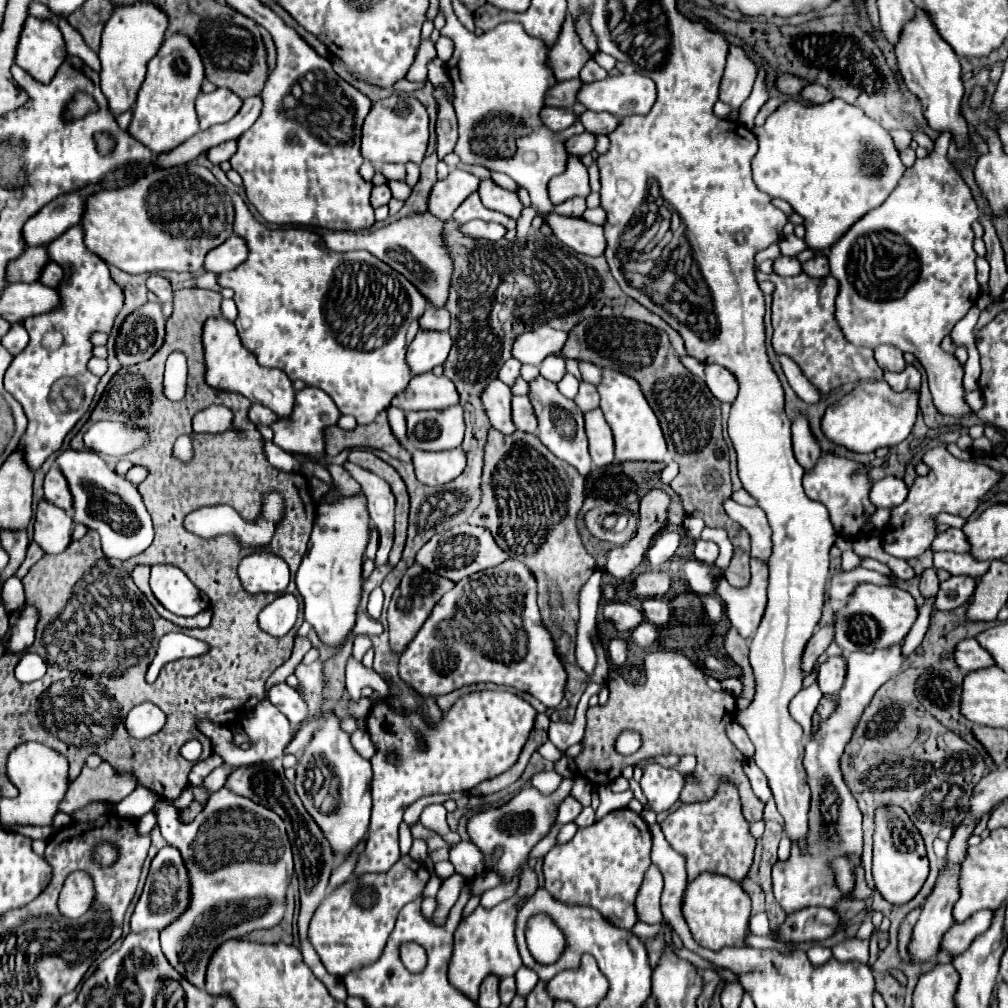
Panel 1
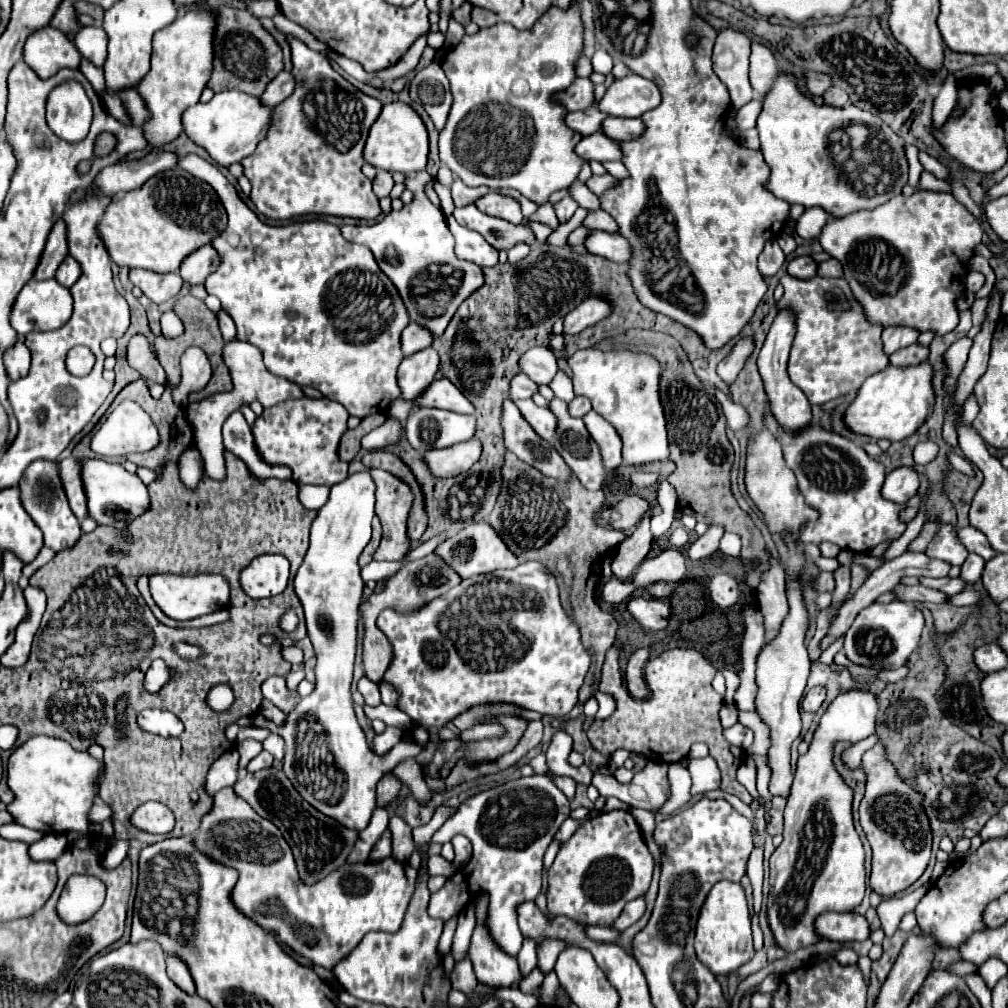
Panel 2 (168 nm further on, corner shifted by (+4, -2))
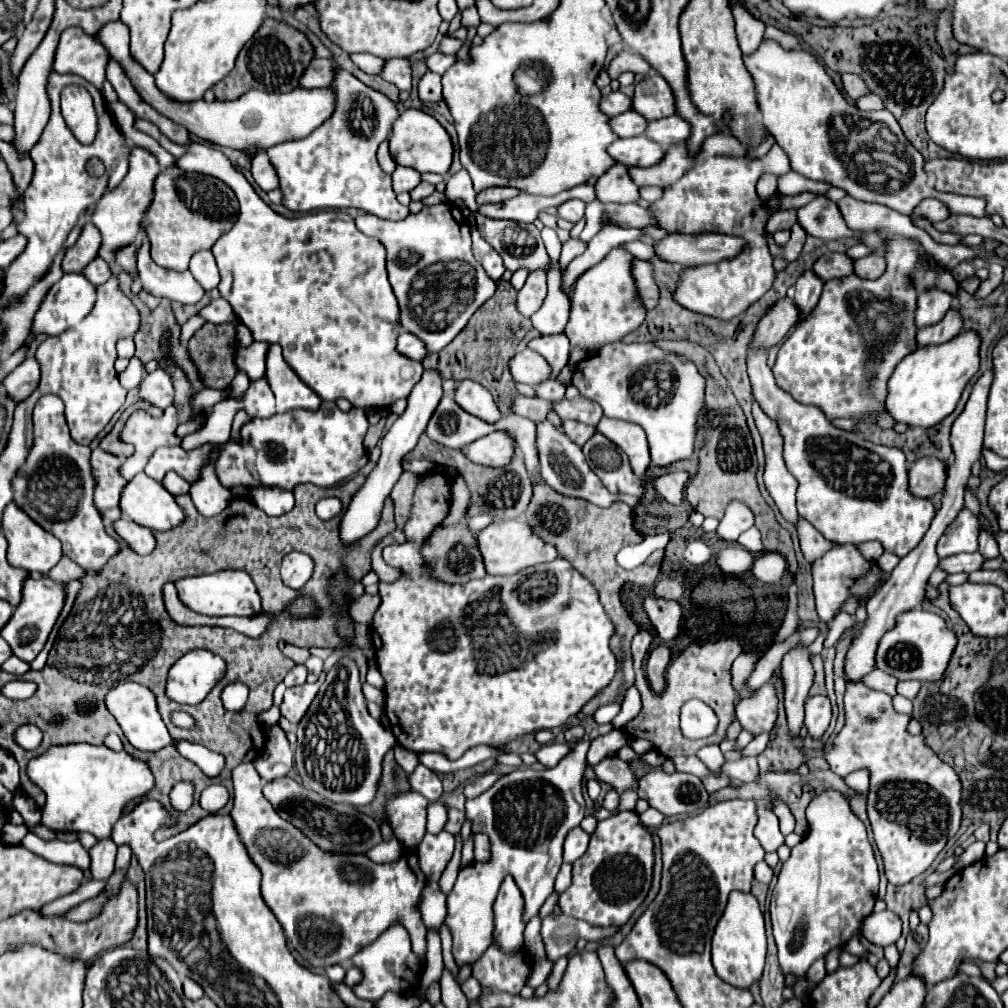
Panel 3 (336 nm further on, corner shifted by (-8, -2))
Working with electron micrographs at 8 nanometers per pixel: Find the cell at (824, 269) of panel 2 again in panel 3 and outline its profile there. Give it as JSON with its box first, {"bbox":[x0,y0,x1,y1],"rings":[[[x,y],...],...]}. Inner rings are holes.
{"bbox":[854,254,886,280],"rings":[[[870,254],[870,256],[854,260],[854,274],[860,278],[874,280],[874,278],[882,276],[884,268],[886,268],[886,260],[880,254]]]}

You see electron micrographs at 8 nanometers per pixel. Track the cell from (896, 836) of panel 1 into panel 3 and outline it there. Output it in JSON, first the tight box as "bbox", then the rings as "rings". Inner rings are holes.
{"bbox":[802,682,962,886],"rings":[[[846,682],[844,710],[846,710],[846,726],[834,738],[832,750],[824,752],[824,748],[819,750],[802,748],[802,752],[806,756],[810,752],[810,758],[826,758],[828,766],[842,778],[858,768],[870,770],[868,818],[872,824],[876,846],[884,860],[884,872],[890,884],[894,886],[908,884],[910,880],[914,880],[916,876],[924,874],[930,868],[930,864],[936,860],[936,856],[946,846],[946,842],[958,832],[962,820],[960,780],[956,778],[956,772],[948,764],[940,762],[940,758],[936,758],[936,754],[928,750],[928,746],[924,746],[922,736],[910,736],[906,732],[908,716],[894,712],[892,698],[888,694],[870,690],[860,682]],[[866,716],[872,716],[874,720],[866,722]],[[930,800],[932,800],[932,808],[930,808]]]}

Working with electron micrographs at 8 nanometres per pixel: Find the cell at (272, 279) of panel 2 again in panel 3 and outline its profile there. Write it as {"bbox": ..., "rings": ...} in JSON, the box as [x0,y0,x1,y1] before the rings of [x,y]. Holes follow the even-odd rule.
{"bbox":[106,56,424,410],"rings":[[[112,56],[106,64],[106,78],[114,86],[120,102],[124,102],[136,114],[136,118],[150,120],[172,142],[186,146],[186,154],[176,160],[178,168],[214,176],[234,190],[240,202],[238,220],[228,234],[218,238],[218,242],[212,246],[212,252],[218,262],[222,278],[218,284],[220,296],[230,302],[238,320],[252,330],[254,340],[280,344],[288,366],[322,400],[334,402],[338,398],[346,398],[354,408],[386,410],[396,400],[408,398],[412,386],[420,380],[424,368],[422,362],[416,362],[400,354],[396,348],[402,324],[400,324],[398,300],[392,292],[386,274],[384,246],[376,238],[364,236],[356,228],[354,220],[338,210],[316,212],[298,218],[284,218],[272,212],[272,208],[254,192],[248,180],[230,164],[230,160],[220,150],[190,140],[190,134],[184,126],[172,122],[170,118],[162,116],[158,110],[154,110],[148,102],[144,102],[144,98],[140,98],[138,90],[134,88],[122,64]]]}

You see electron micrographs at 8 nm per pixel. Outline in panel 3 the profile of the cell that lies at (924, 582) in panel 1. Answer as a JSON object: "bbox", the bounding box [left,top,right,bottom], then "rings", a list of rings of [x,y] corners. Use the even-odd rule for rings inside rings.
{"bbox":[938,554,984,574],"rings":[[[956,554],[956,556],[948,556],[948,558],[942,558],[938,568],[942,568],[946,574],[958,574],[958,572],[974,572],[974,570],[980,570],[984,558],[980,558],[980,554]]]}

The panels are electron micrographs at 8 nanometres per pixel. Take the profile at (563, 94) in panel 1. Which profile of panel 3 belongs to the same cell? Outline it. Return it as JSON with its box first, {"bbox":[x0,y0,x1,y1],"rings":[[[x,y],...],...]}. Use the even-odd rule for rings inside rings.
{"bbox":[600,92,632,116],"rings":[[[612,92],[612,94],[600,98],[600,110],[602,110],[606,116],[622,114],[622,112],[630,110],[630,104],[632,104],[630,98],[624,96],[622,92]]]}

